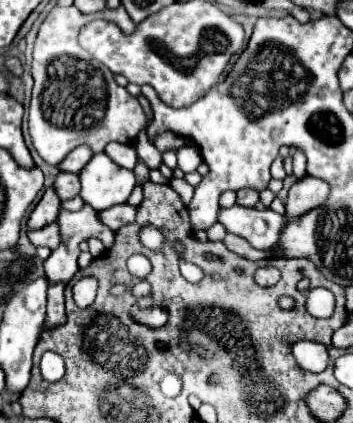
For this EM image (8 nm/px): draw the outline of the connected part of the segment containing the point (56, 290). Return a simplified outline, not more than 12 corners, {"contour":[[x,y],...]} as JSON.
{"contour":[[48,282],[44,328],[66,322],[64,282]]}

